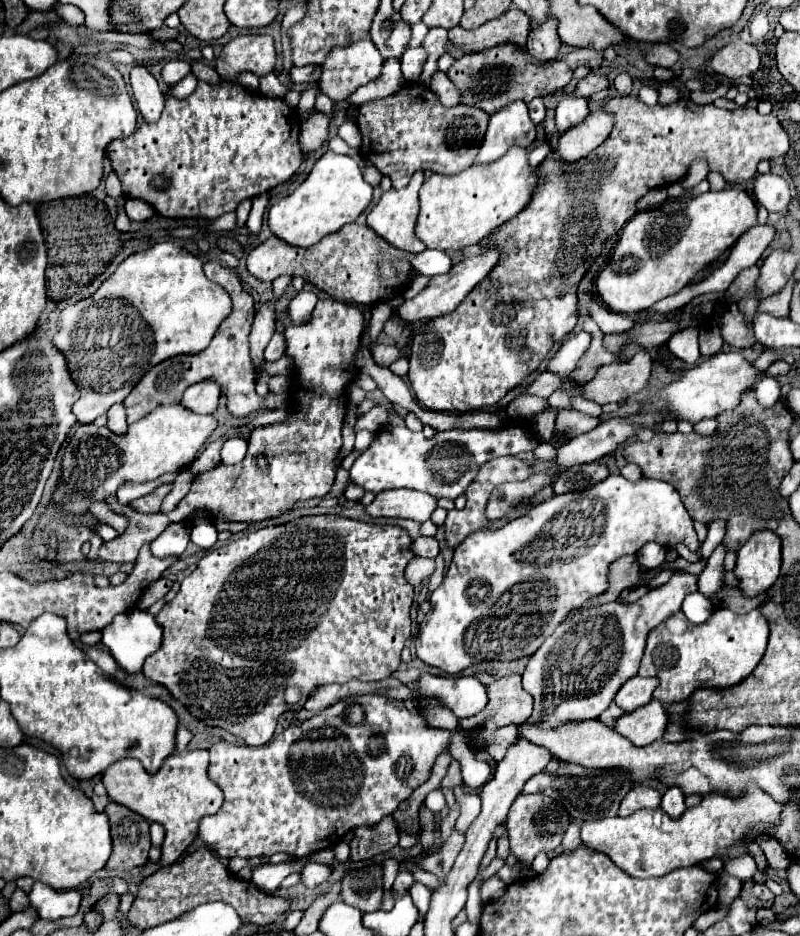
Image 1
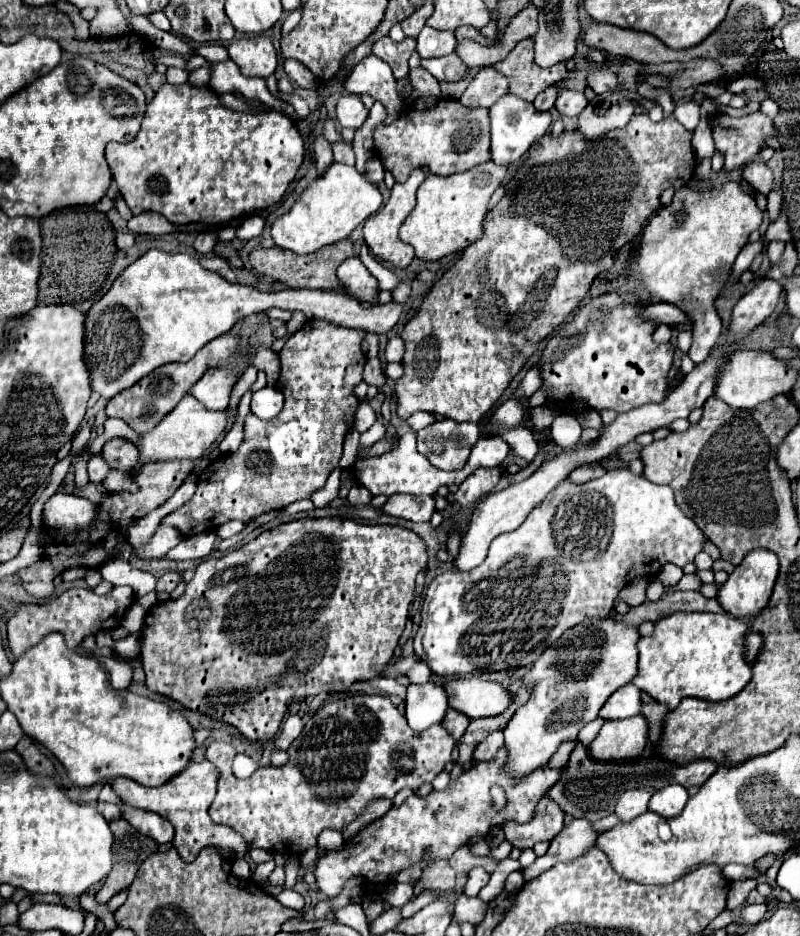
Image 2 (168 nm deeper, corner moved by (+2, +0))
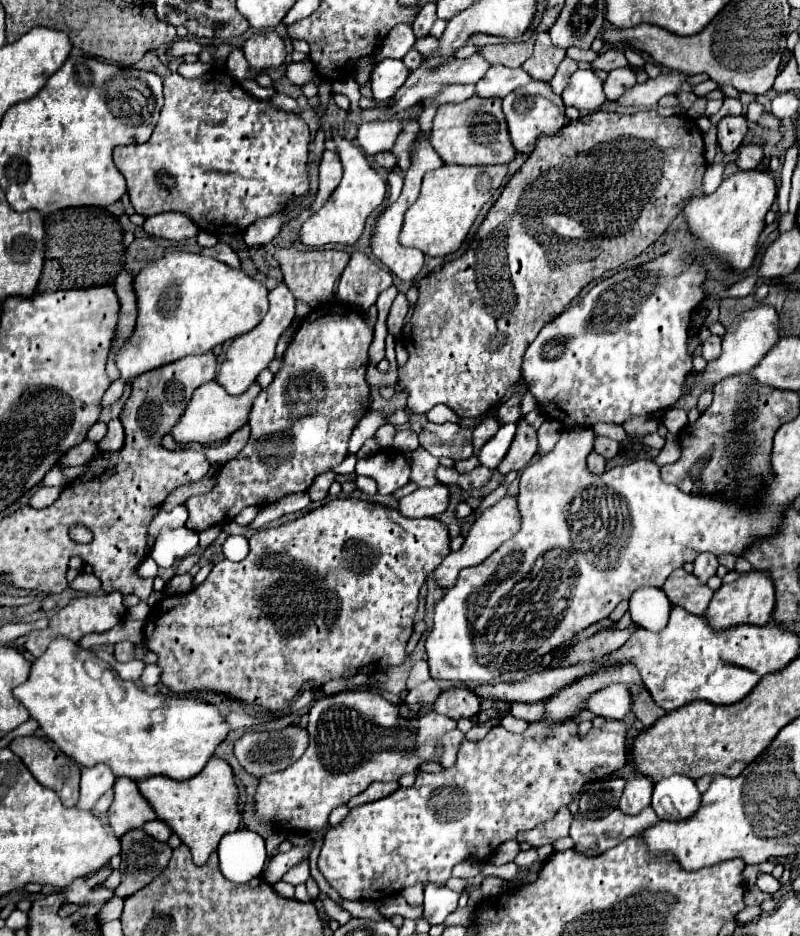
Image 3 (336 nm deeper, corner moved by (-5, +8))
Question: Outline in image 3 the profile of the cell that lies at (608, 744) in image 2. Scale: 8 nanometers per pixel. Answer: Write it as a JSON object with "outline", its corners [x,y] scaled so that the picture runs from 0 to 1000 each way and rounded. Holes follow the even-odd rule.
{"outline":[[[710,769],[710,771],[700,774],[700,778],[695,778],[690,784],[680,784],[680,776],[670,771],[670,774],[663,774],[653,784],[640,784],[640,782],[630,780],[628,776],[620,776],[620,778],[615,778],[608,784],[608,788],[603,788],[598,793],[580,791],[575,801],[573,801],[573,812],[570,812],[570,816],[563,823],[553,823],[550,827],[525,825],[520,835],[518,835],[518,840],[498,842],[493,848],[488,848],[488,850],[483,850],[483,853],[478,853],[473,857],[463,857],[463,859],[448,861],[448,863],[435,868],[435,872],[430,874],[428,880],[423,880],[418,885],[410,885],[408,897],[405,897],[403,908],[400,908],[398,927],[405,934],[405,938],[410,940],[410,944],[433,962],[450,962],[450,959],[473,962],[473,959],[483,959],[483,957],[498,955],[503,949],[518,947],[518,944],[548,944],[548,947],[553,947],[563,938],[563,932],[565,932],[565,927],[573,921],[580,921],[580,919],[610,919],[628,900],[643,895],[650,887],[665,887],[675,878],[685,878],[685,874],[690,874],[690,870],[695,870],[695,865],[700,861],[713,859],[715,850],[728,844],[728,840],[730,840],[730,835],[735,835],[735,831],[755,831],[755,829],[770,825],[773,821],[778,821],[783,816],[783,808],[785,808],[783,780],[785,780],[785,774],[780,769],[758,769],[753,778],[740,778],[733,784],[733,788],[725,788],[720,784],[718,771]]]}

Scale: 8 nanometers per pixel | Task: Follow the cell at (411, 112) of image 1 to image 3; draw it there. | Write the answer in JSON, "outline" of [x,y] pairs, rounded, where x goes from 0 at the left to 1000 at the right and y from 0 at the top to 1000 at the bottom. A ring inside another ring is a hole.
{"outline":[[[590,103],[583,109],[550,113],[543,124],[536,147],[543,160],[555,175],[635,175],[645,162],[635,147],[635,137],[628,122],[625,105],[598,105]]]}

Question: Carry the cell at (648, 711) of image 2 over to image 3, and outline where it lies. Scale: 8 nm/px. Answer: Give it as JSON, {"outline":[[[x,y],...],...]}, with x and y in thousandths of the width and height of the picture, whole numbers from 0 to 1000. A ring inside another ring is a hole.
{"outline":[[[788,733],[790,748],[793,748],[793,763],[805,774],[805,778],[813,778],[823,767],[828,767],[833,761],[818,752],[813,739],[805,733]]]}

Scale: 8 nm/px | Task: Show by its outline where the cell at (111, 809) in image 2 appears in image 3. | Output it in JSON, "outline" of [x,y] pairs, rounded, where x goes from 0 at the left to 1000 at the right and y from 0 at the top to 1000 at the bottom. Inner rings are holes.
{"outline":[[[145,831],[143,838],[143,857],[135,863],[135,880],[143,891],[150,895],[155,889],[178,885],[180,878],[193,876],[195,868],[175,848],[165,831]]]}

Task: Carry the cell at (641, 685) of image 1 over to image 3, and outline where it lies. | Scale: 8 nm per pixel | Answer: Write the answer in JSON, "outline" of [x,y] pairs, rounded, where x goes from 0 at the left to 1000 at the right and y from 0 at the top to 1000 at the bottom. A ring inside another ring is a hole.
{"outline":[[[765,731],[755,737],[748,737],[735,748],[735,759],[763,769],[778,769],[790,761],[790,741],[780,731]]]}

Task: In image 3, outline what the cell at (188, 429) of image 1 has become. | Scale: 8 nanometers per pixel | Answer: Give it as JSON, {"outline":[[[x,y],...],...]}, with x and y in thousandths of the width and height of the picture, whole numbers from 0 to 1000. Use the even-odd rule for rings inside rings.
{"outline":[[[265,406],[258,408],[253,412],[248,412],[228,442],[228,447],[223,449],[223,453],[215,457],[215,468],[223,474],[235,474],[235,472],[250,472],[250,474],[268,474],[275,472],[280,468],[285,468],[290,462],[295,462],[305,451],[310,451],[310,442],[313,442],[313,434],[318,429],[318,425],[325,421],[325,410],[318,408],[305,421],[300,423],[288,423],[280,417],[275,417],[275,412]]]}

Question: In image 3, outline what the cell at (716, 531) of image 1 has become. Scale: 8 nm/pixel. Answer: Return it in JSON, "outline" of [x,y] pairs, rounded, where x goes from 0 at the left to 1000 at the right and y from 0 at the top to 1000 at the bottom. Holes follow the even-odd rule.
{"outline":[[[880,590],[868,598],[868,615],[873,615],[878,622],[883,622],[888,615],[893,615],[895,607],[898,607],[898,596],[888,590]]]}

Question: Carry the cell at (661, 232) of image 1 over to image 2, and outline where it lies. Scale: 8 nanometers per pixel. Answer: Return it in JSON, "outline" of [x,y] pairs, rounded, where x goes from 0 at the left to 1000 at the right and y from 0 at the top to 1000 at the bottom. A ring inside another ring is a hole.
{"outline":[[[909,194],[904,201],[889,203],[849,201],[841,216],[826,222],[804,244],[801,263],[794,274],[801,288],[801,318],[824,318],[866,338],[866,364],[859,380],[869,389],[884,385],[901,359],[904,348],[891,323],[906,306],[936,250],[951,241],[951,233],[954,226],[944,212],[924,194]]]}

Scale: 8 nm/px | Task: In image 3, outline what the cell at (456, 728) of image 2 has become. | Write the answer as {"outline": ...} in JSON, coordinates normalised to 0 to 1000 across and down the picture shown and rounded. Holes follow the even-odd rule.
{"outline":[[[560,735],[548,744],[540,759],[565,769],[593,767],[600,759],[600,746],[595,746],[595,741],[590,741],[585,735]]]}

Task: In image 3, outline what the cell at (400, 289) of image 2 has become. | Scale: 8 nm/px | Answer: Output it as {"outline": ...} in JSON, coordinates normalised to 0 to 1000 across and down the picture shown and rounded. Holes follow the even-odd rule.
{"outline":[[[498,314],[495,316],[495,321],[493,321],[493,325],[490,325],[490,329],[488,329],[488,335],[485,335],[485,353],[495,359],[498,355],[500,355],[500,350],[503,350],[503,344],[505,344],[505,340],[508,340],[508,333],[510,333],[510,318],[508,318],[508,314]]]}

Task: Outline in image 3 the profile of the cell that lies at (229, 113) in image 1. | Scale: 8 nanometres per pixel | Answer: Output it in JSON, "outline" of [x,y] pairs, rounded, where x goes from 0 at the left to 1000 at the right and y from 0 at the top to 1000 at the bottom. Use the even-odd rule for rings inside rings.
{"outline":[[[265,73],[260,79],[243,83],[243,85],[233,85],[225,79],[213,79],[210,83],[205,83],[205,115],[200,120],[200,128],[188,145],[185,152],[178,154],[158,154],[158,156],[145,156],[143,158],[143,175],[145,179],[153,184],[153,188],[158,190],[158,199],[160,199],[160,207],[163,207],[163,216],[168,220],[168,224],[178,231],[190,231],[190,229],[200,229],[200,226],[228,226],[235,233],[243,235],[243,239],[255,246],[255,248],[265,248],[265,250],[283,250],[283,248],[305,248],[315,237],[320,237],[323,233],[333,233],[338,229],[353,226],[353,222],[373,209],[380,209],[385,205],[385,186],[383,186],[383,175],[385,175],[385,165],[388,165],[388,139],[385,132],[368,120],[358,120],[358,118],[348,118],[340,115],[335,109],[320,107],[315,105],[310,98],[305,98],[305,94],[283,79],[283,75],[273,75]]]}

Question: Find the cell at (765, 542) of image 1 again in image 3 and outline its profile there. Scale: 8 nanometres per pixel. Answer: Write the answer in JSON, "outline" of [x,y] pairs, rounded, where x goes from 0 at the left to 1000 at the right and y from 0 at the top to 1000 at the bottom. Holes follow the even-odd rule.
{"outline":[[[938,609],[913,624],[903,624],[883,650],[883,660],[893,671],[910,671],[920,667],[960,667],[968,652],[970,628],[958,609]]]}

